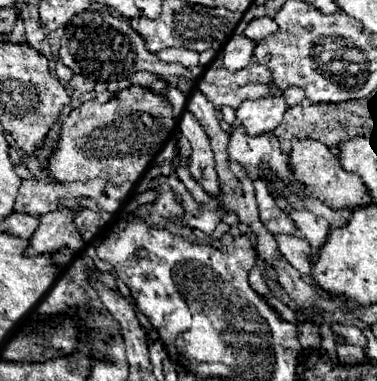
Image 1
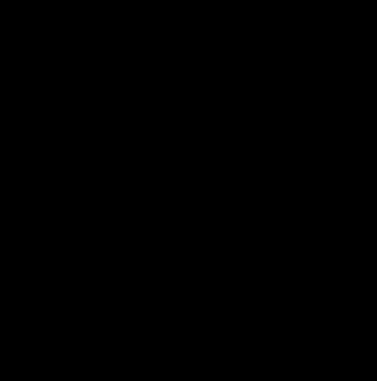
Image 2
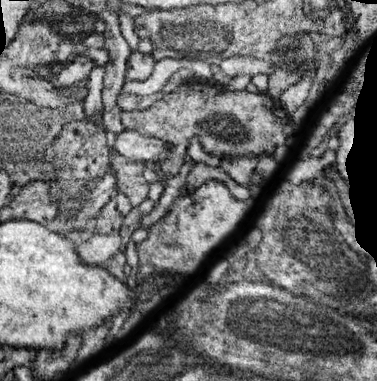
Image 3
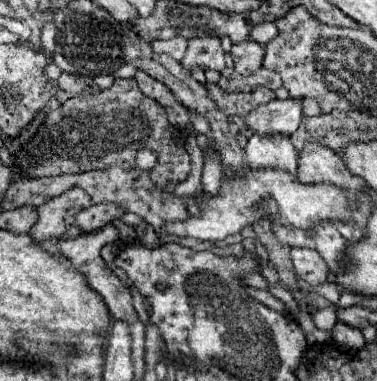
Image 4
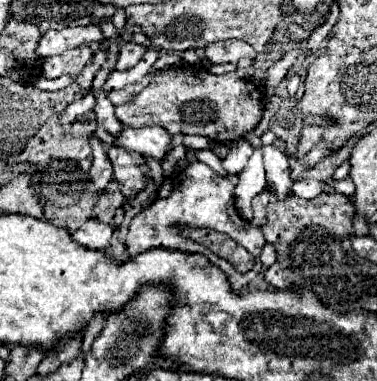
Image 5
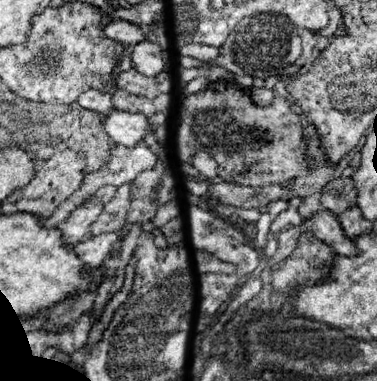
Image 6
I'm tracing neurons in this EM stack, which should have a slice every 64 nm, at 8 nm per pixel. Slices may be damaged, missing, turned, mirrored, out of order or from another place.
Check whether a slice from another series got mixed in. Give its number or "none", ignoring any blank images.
none

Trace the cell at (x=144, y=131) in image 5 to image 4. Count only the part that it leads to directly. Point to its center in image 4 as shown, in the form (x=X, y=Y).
(x=282, y=117)

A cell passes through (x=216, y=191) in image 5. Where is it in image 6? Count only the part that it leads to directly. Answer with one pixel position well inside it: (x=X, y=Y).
(x=184, y=300)

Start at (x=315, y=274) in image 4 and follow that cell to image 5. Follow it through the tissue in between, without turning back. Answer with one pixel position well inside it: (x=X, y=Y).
(x=94, y=234)

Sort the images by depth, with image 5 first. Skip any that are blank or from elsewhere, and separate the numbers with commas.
5, 3, 6, 1, 4

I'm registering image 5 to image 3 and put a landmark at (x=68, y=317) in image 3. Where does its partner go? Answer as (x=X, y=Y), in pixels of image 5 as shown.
(x=55, y=304)

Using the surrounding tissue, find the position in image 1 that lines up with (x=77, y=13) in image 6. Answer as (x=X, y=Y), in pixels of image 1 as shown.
(x=310, y=9)

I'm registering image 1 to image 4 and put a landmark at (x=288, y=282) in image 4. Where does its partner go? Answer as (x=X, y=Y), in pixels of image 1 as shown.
(x=280, y=277)

